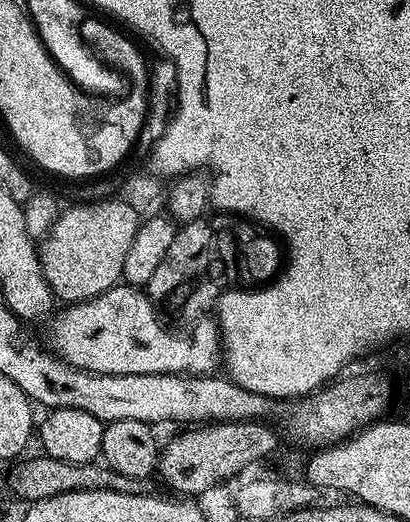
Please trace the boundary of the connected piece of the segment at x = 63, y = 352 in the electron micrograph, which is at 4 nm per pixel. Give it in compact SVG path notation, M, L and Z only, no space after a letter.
M125 282L115 283L114 287L106 292L100 292L91 300L80 300L71 303L62 313L59 311L53 317L54 325L50 328L50 344L55 356L59 360L66 361L74 368L79 368L85 372L95 372L96 374L168 374L177 372L179 374L189 374L191 376L204 376L215 371L219 367L224 356L222 346L222 334L218 327L217 319L202 320L194 329L190 336L181 336L178 332L173 332L170 328L162 325L162 320L158 317L159 309L150 297L146 295L141 287Z

